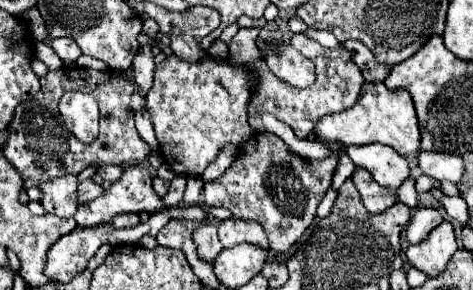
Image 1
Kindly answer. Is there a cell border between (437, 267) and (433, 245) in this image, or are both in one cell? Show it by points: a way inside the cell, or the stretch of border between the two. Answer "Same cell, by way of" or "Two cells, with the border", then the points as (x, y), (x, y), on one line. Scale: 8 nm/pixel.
Same cell, by way of (437, 256)

